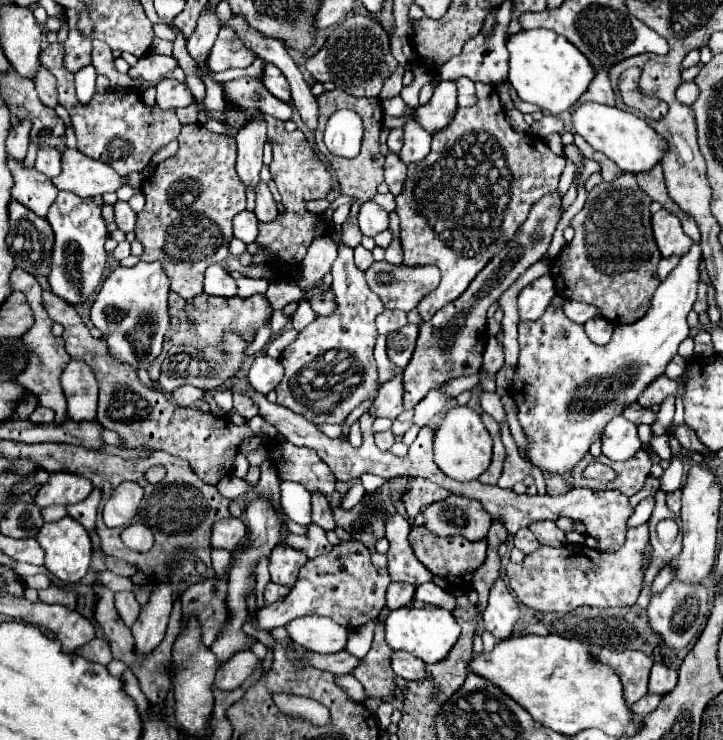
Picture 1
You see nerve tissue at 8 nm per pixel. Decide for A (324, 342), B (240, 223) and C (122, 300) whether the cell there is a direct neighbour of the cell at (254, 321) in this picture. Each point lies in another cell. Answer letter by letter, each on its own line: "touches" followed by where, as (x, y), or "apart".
A: apart
B: apart
C: touches (167, 311)

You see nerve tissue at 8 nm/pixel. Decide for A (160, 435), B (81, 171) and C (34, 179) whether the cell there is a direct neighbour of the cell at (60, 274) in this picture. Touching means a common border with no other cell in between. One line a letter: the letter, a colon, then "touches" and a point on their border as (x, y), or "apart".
A: touches (63, 298)
B: touches (79, 195)
C: touches (51, 204)

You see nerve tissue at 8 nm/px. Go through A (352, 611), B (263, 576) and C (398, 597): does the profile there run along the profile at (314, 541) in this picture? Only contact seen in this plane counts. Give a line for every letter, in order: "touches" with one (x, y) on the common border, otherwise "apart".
A: touches (322, 553)
B: apart
C: apart

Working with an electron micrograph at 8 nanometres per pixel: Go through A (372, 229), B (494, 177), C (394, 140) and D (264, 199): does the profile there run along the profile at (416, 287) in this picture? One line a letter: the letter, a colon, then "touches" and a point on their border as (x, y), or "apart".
A: apart
B: touches (426, 264)
C: apart
D: apart

